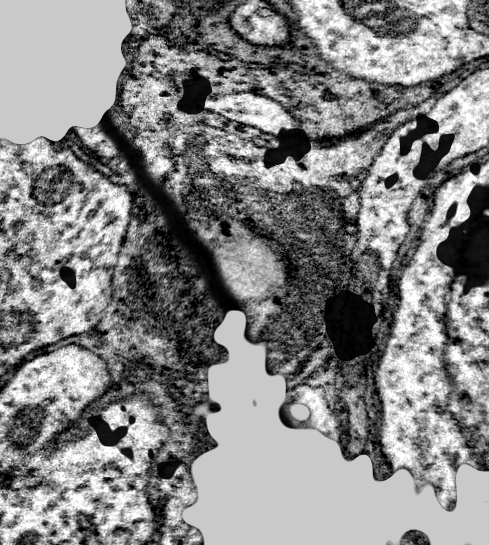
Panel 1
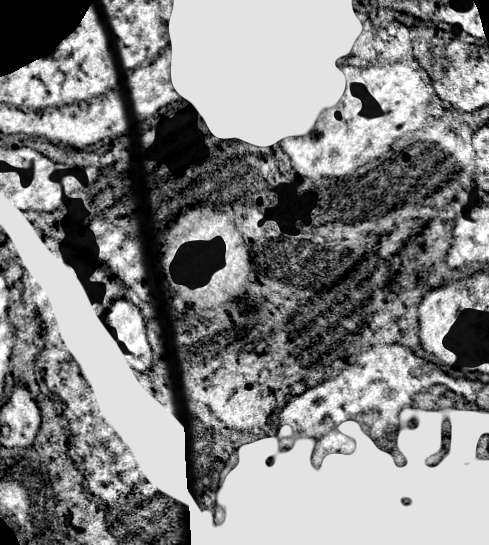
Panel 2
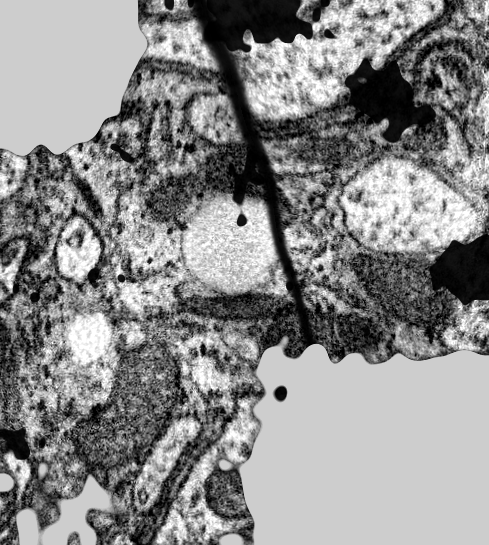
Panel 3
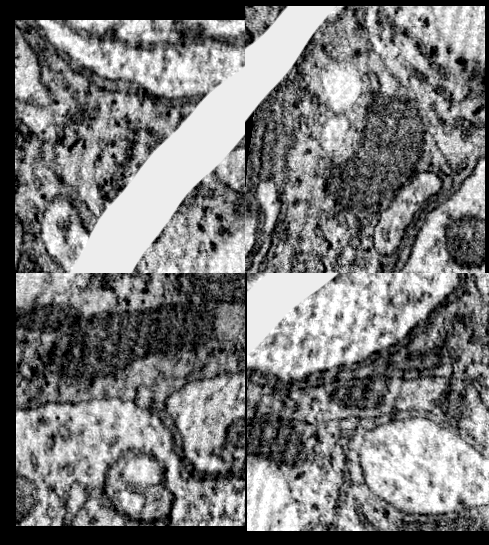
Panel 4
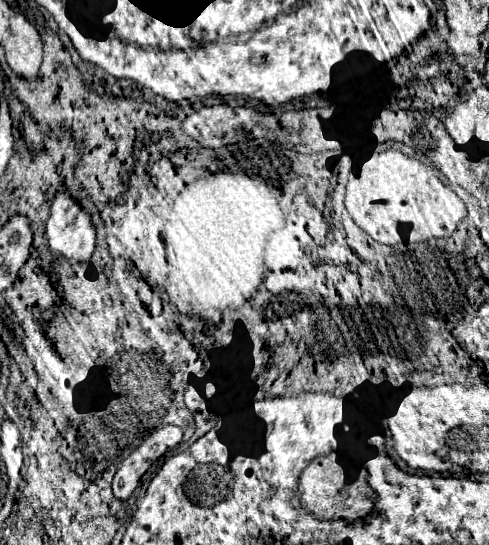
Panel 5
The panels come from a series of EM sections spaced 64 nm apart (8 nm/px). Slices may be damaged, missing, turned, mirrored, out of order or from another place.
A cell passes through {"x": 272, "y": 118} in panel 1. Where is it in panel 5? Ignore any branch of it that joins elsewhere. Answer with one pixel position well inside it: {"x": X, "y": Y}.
{"x": 69, "y": 231}

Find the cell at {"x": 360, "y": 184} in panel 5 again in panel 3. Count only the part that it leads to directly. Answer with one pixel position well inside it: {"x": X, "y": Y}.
{"x": 391, "y": 209}

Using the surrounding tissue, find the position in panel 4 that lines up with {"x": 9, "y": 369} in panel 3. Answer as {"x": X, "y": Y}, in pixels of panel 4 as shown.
{"x": 266, "y": 116}

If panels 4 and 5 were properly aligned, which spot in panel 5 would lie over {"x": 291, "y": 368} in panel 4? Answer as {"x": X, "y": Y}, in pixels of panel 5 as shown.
{"x": 284, "y": 90}

